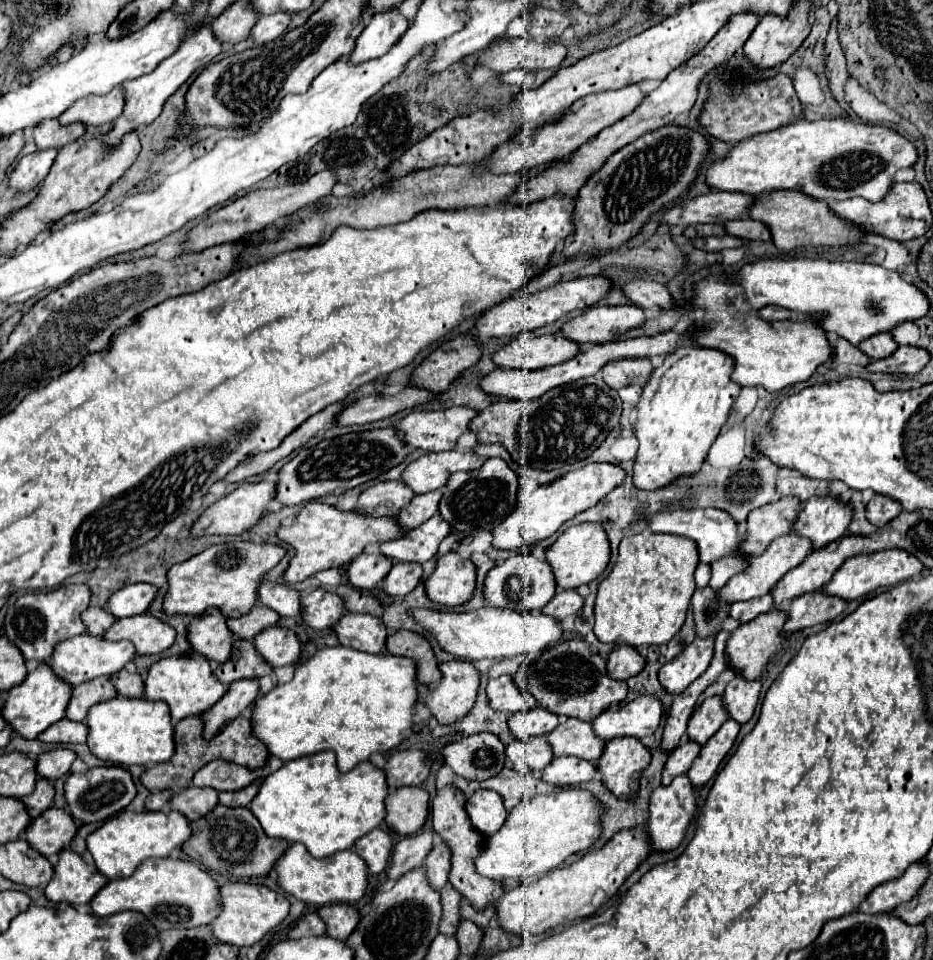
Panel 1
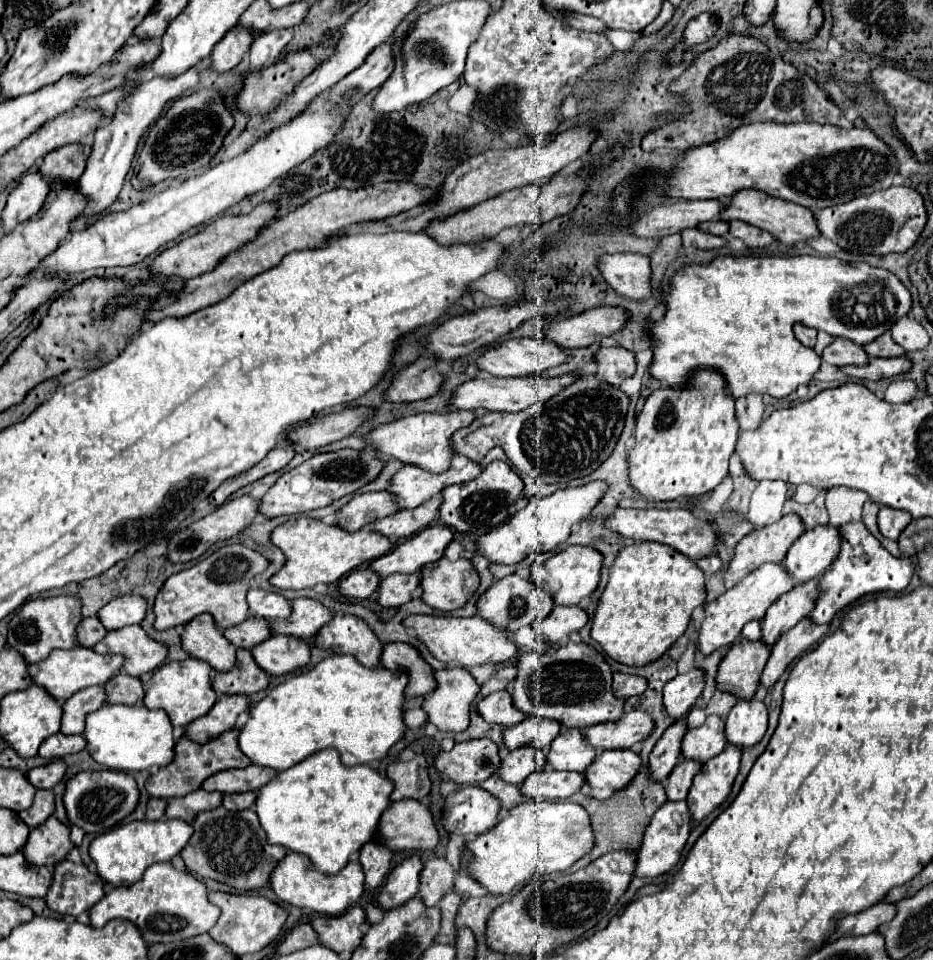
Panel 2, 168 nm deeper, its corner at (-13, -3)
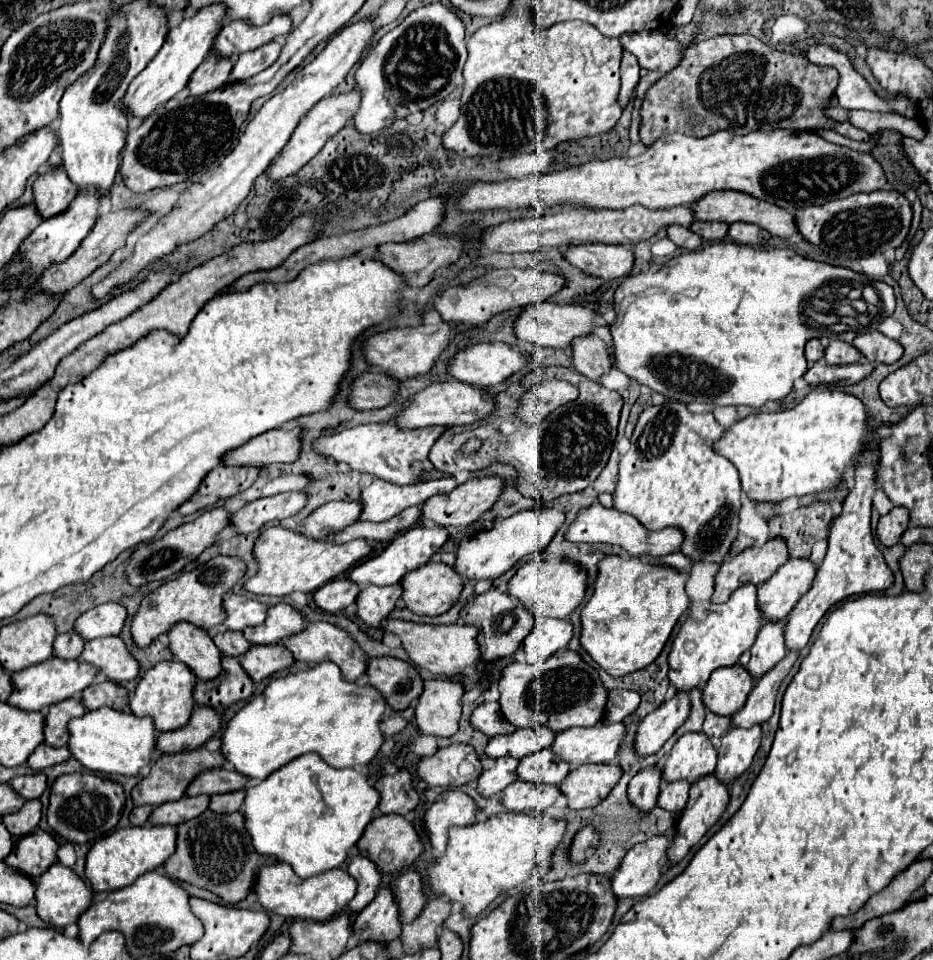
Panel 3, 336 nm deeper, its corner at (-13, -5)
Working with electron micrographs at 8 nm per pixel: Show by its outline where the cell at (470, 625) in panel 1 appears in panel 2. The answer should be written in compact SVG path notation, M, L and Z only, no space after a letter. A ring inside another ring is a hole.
M407 616L401 622L405 628L413 630L415 636L427 646L427 650L445 664L455 664L461 668L471 666L485 666L485 664L501 664L511 662L517 656L517 646L511 640L511 632L499 630L491 626L487 620L481 620L479 616L471 618L453 618L453 616Z

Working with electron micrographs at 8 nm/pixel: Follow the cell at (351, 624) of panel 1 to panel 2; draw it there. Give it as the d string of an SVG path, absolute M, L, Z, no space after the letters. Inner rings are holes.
M337 614L315 634L315 646L331 650L333 654L351 654L361 666L375 668L383 644L361 618L351 614Z

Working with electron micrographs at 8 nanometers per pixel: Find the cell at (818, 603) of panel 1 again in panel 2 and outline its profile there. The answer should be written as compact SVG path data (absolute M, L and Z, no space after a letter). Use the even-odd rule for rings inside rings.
M803 618L795 628L791 628L787 634L783 634L783 638L773 646L771 656L765 664L765 670L761 674L761 684L759 684L759 692L767 694L773 684L781 678L781 674L787 670L787 666L799 658L803 652L807 652L821 636L825 636L829 632L829 626L815 626L811 622L807 622L807 618Z

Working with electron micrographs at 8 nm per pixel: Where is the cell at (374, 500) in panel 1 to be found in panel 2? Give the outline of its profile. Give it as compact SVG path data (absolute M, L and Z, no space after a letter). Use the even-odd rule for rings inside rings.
M385 490L381 492L369 492L369 494L355 494L337 514L335 524L347 532L357 532L363 526L389 516L391 512L397 512L395 498L387 494Z

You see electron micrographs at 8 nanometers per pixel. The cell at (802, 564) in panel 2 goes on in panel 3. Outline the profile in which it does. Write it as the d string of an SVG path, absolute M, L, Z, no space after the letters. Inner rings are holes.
M807 558L807 560L787 560L767 582L759 584L759 606L765 612L765 620L781 620L785 616L789 616L789 612L793 610L793 606L797 604L797 600L811 588L811 580L815 578L817 572L817 564Z

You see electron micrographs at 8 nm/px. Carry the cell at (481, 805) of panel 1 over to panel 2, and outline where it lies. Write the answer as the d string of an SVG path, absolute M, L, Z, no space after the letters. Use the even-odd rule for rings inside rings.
M477 786L459 788L445 798L445 832L455 834L455 836L485 834L499 818L499 812L501 812L499 800L495 796L491 796L487 790L477 788Z

